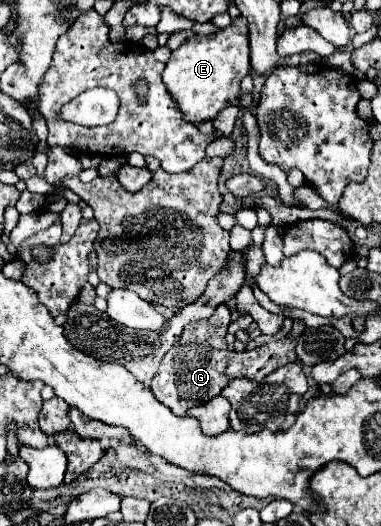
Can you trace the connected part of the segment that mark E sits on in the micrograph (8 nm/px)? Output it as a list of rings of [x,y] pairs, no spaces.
[[[241,16],[233,20],[229,28],[223,28],[217,34],[189,38],[171,54],[163,72],[163,82],[185,120],[189,120],[195,126],[207,120],[213,122],[221,110],[231,106],[231,100],[239,98],[239,84],[243,76],[251,70],[247,34],[247,20]]]

